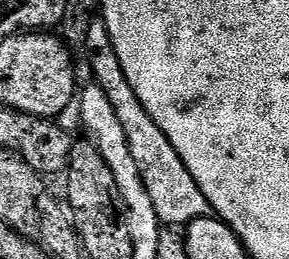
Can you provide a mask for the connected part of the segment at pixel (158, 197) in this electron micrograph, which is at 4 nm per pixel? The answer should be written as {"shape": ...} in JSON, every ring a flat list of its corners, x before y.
{"shape":[[93,18,83,50,88,53,91,78,100,86,102,93,110,97,110,105,114,105,114,113,118,113,122,129,126,129,126,141,130,141,130,153,134,153,134,161,138,161,138,173,142,173,146,193,150,193,150,201,154,201,154,213,158,213,161,224,187,225,196,219,209,218,213,214,212,206,206,201,206,197,202,197,202,189,198,189,194,177,190,177,190,169,186,169,182,157,178,157,166,133,162,133,162,129,154,125,150,113,146,113,134,89,130,89,130,81,126,81,126,73,118,61,118,53,114,53,114,45,110,41,110,33,103,18]]}

